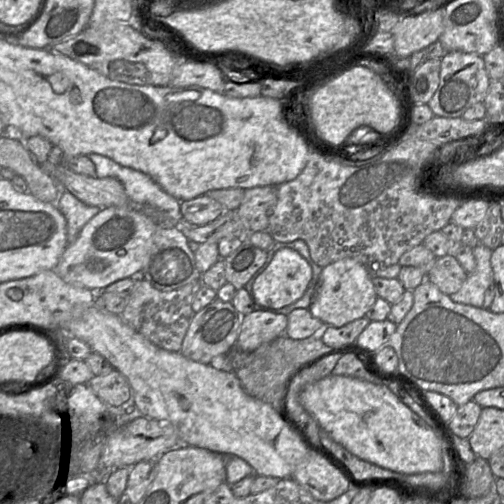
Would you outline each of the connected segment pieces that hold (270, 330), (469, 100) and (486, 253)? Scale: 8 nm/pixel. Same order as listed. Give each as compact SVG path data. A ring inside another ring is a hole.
M255 310L243 316L235 350L252 352L283 335L287 325L286 315Z
M448 52L441 59L439 85L428 106L435 116L460 117L469 107L484 101L490 81L482 56L465 52Z
M482 244L473 248L473 254L476 261L474 271L468 273L461 288L449 296L456 303L481 308L483 307L485 292L494 282L491 267L492 250Z

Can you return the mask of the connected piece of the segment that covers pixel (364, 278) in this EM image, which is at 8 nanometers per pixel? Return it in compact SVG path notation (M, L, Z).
M344 258L322 268L309 310L315 318L324 324L342 327L365 317L377 298L374 284L365 265L351 258Z

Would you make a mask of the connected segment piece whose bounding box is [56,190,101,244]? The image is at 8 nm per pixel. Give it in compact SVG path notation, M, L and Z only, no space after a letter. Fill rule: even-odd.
M67 190L59 195L56 204L67 221L68 244L73 243L83 227L101 211L96 206L89 206L80 201Z

